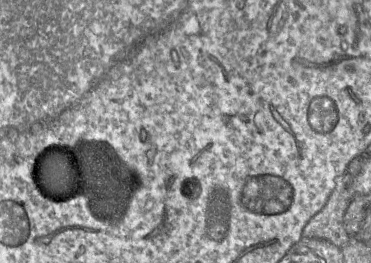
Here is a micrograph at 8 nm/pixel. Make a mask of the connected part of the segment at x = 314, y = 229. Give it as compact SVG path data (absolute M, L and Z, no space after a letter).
M345 172L339 178L324 207L305 225L302 236L318 238L331 242L335 246L344 247L351 236L343 225L344 214L355 192L352 188L353 177Z

